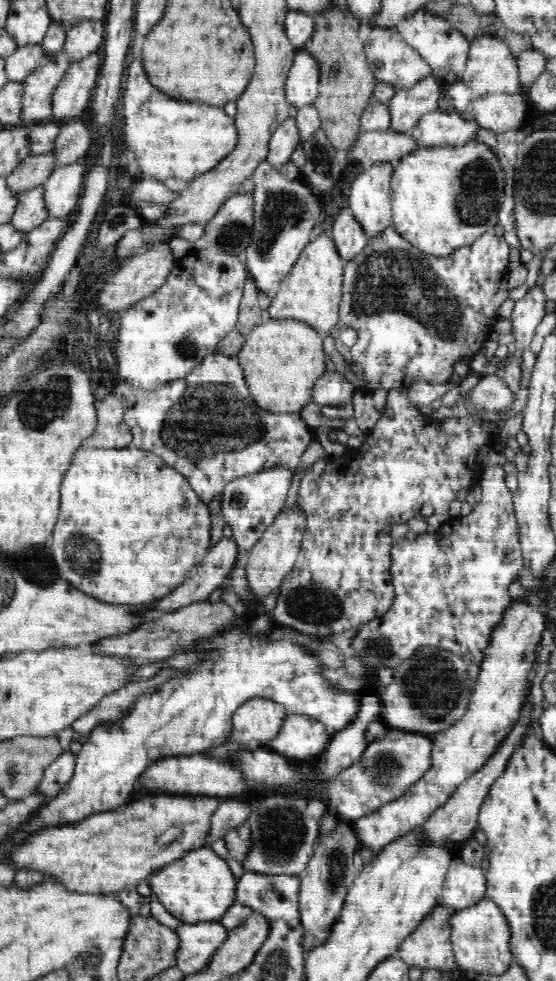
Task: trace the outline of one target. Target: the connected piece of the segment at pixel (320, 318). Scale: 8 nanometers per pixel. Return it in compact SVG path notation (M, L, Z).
M319 229L316 240L310 241L300 251L292 270L279 282L279 289L272 297L271 305L265 313L266 318L291 317L312 325L312 328L330 334L339 320L343 289L345 261L336 247L336 241L326 231Z

